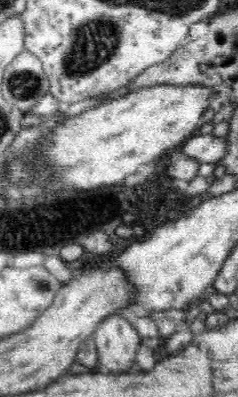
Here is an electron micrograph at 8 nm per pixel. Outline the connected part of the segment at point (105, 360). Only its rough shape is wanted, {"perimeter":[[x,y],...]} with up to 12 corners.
{"perimeter":[[107,316],[91,337],[97,368],[124,373],[140,337],[123,316]]}

